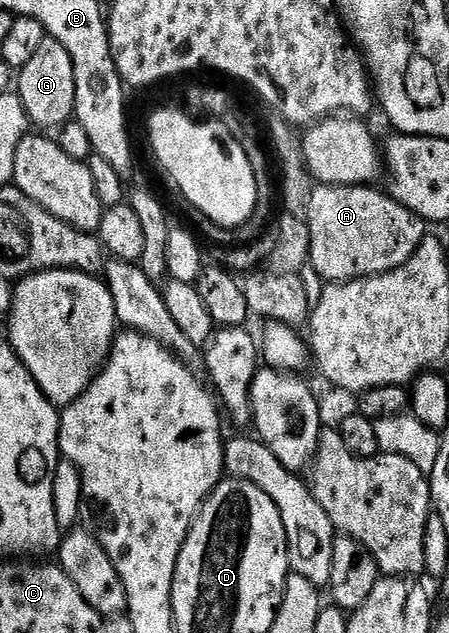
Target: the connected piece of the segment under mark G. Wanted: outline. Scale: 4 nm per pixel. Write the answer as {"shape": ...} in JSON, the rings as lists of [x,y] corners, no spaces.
{"shape":[[[48,36],[44,39],[44,43],[40,43],[40,48],[36,50],[35,57],[28,63],[24,63],[22,69],[17,70],[16,92],[20,103],[24,103],[24,111],[28,115],[31,126],[37,127],[39,125],[42,128],[39,130],[57,130],[74,117],[74,108],[76,107],[76,71],[72,67],[72,55],[68,55],[68,51],[64,51],[64,43],[60,43]]]}

